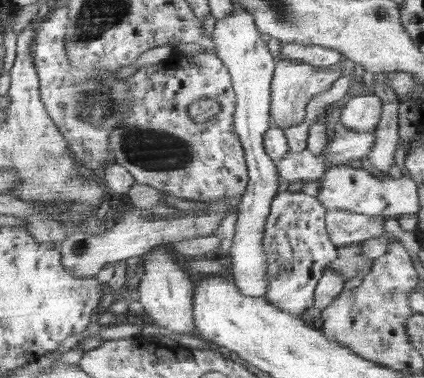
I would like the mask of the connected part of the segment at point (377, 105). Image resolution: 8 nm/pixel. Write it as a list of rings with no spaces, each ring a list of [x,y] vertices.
[[[376,94],[350,99],[341,112],[340,121],[352,131],[376,131],[383,116],[383,100]]]

